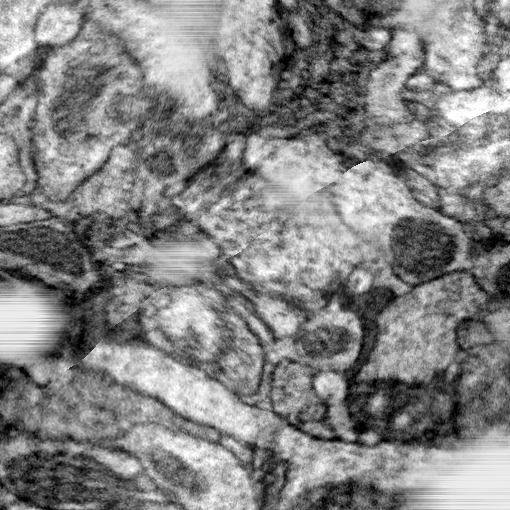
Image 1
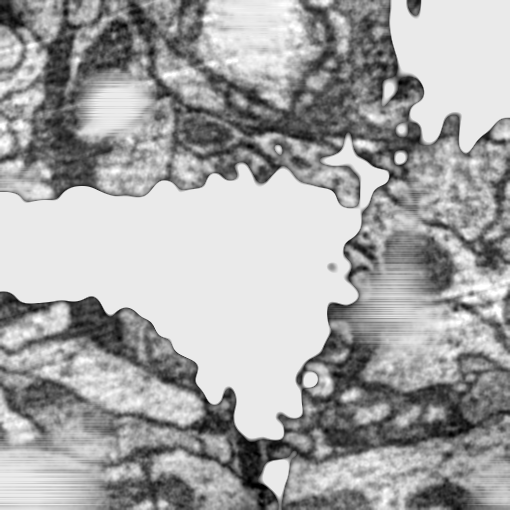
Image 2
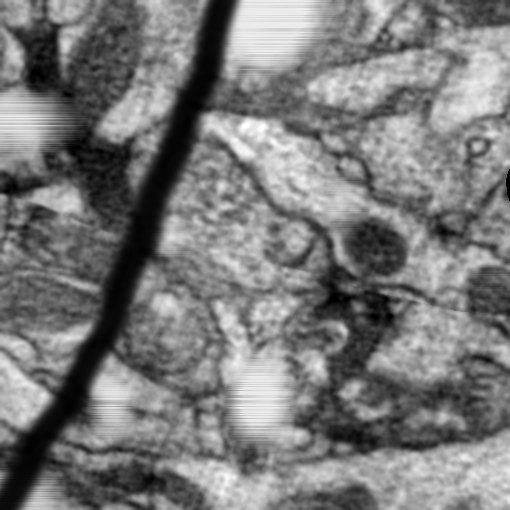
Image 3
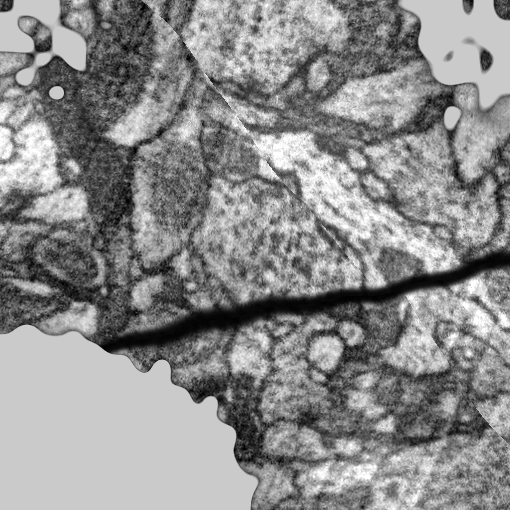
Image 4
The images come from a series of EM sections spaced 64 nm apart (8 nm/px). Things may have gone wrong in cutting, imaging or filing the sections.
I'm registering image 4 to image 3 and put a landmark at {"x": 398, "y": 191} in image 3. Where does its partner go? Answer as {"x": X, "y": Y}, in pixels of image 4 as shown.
{"x": 425, "y": 220}

